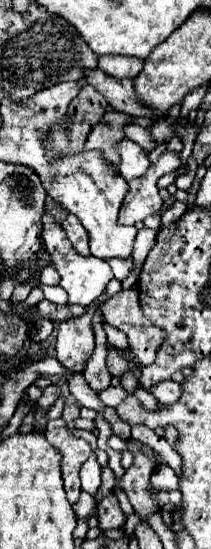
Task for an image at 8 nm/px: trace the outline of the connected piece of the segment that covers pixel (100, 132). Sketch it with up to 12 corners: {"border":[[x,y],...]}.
{"border":[[105,112],[91,128],[83,150],[99,150],[105,160],[121,160],[117,144],[133,118]]}

